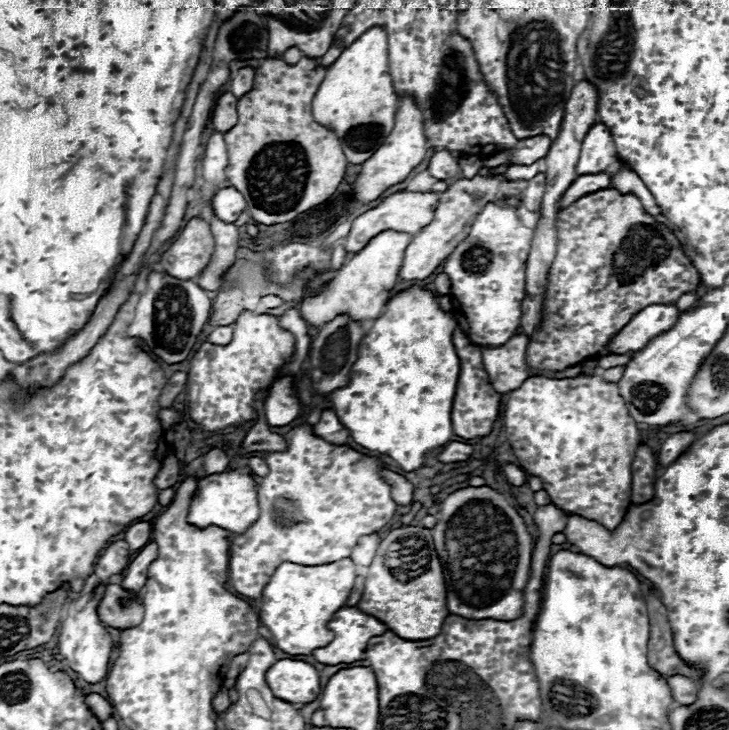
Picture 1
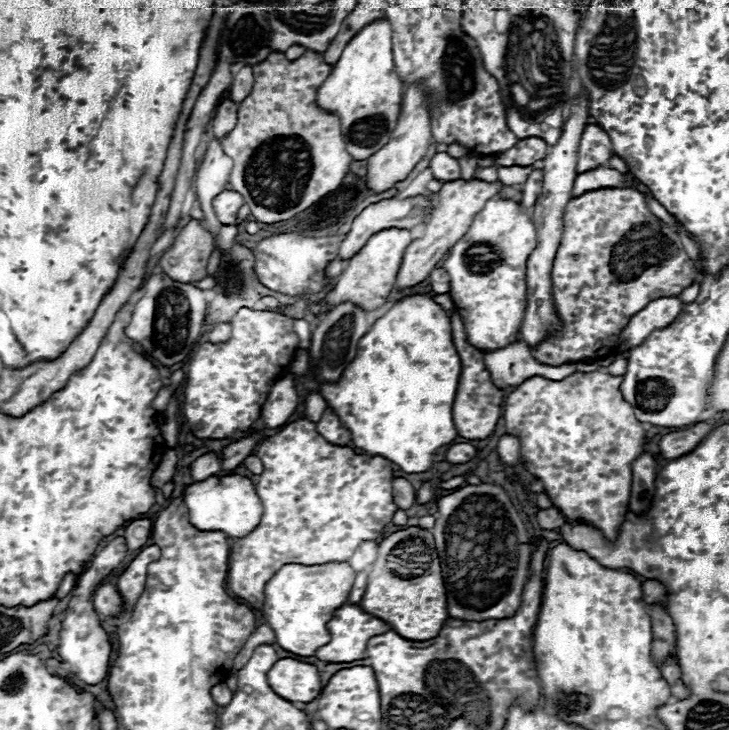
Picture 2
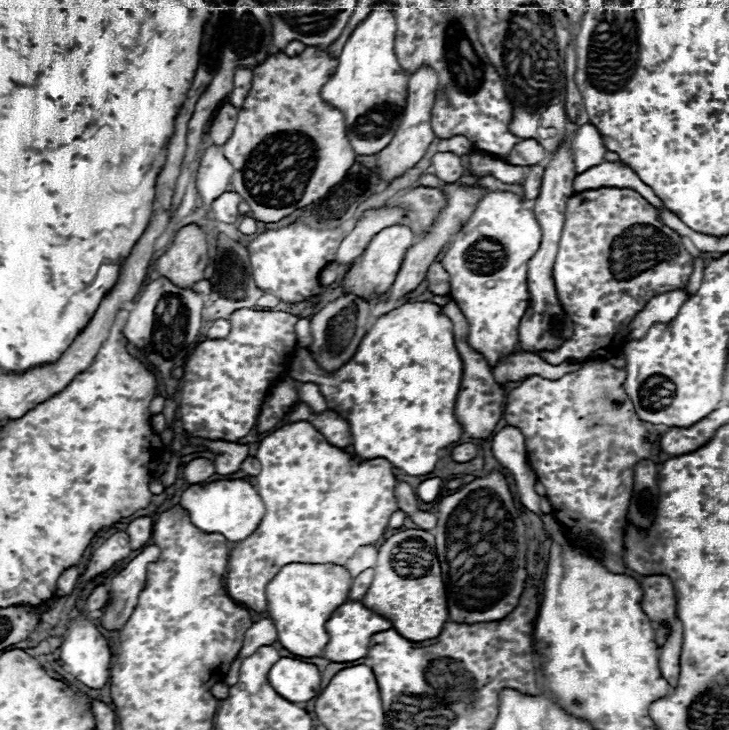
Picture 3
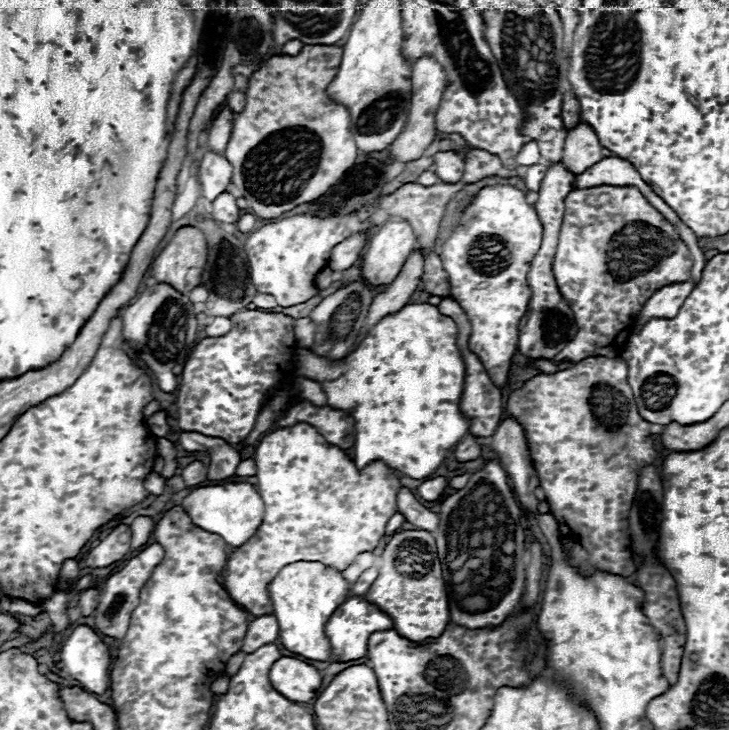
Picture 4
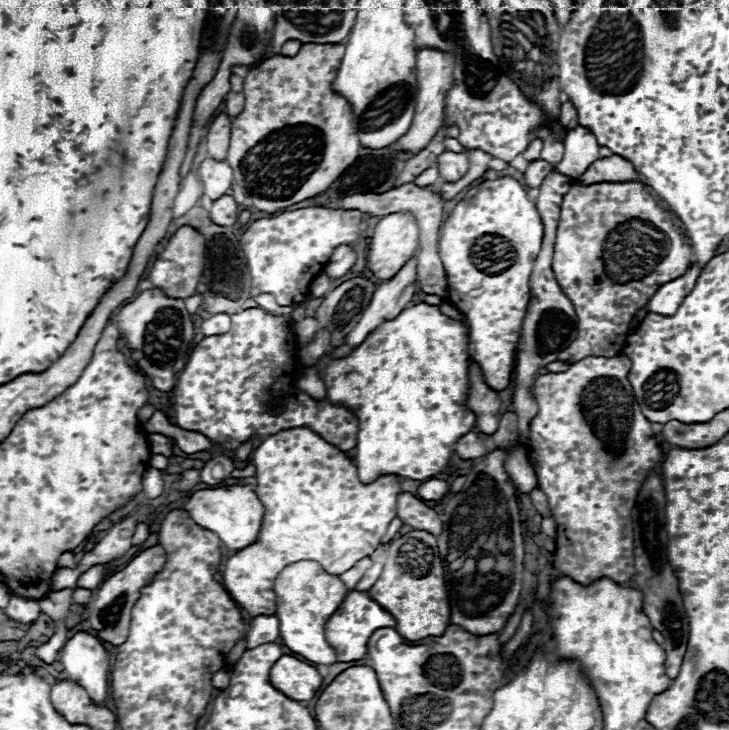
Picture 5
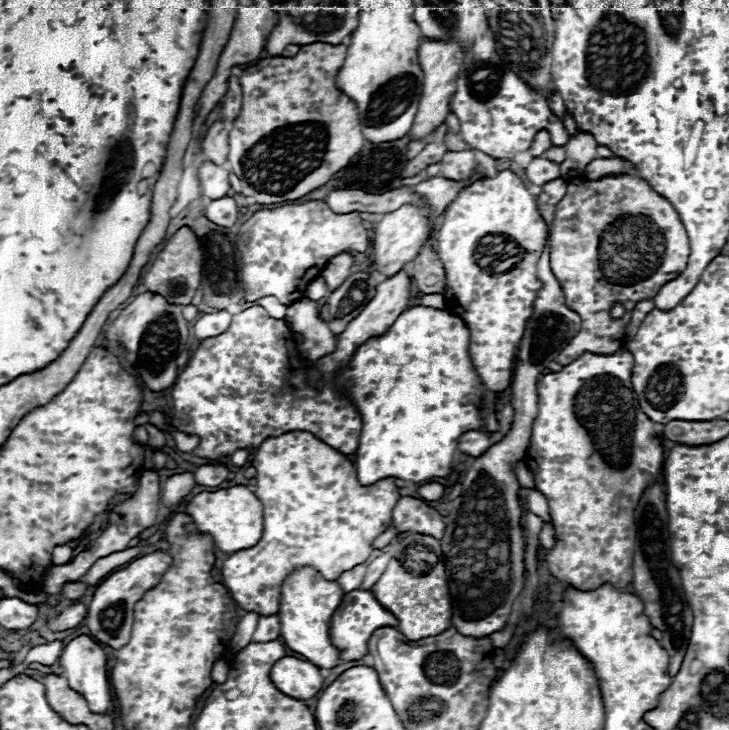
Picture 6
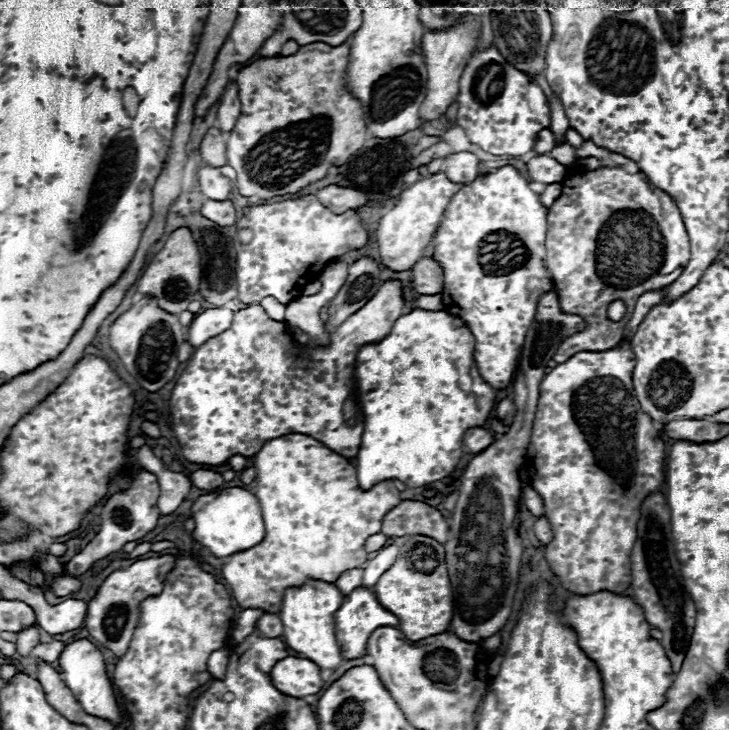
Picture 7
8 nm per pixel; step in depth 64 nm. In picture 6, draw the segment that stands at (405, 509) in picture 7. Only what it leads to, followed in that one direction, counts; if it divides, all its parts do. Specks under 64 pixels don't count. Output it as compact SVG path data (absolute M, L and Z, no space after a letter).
M404 496L398 500L392 512L392 524L396 534L412 532L412 534L428 534L436 540L442 540L446 524L438 510L426 506L422 500Z

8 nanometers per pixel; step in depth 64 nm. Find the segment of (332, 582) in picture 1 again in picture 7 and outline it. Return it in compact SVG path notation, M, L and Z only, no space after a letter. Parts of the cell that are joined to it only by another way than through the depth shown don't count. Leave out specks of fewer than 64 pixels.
M308 580L302 588L288 588L280 608L280 620L284 624L284 642L292 650L304 654L304 658L318 664L322 670L336 670L344 660L334 634L334 612L340 608L342 600L344 596L334 584L322 580Z

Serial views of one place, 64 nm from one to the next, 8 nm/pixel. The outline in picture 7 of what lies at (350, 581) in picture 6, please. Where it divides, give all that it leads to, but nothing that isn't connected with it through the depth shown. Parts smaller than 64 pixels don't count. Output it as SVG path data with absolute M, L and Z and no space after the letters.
M352 568L350 572L344 572L334 584L344 596L350 594L354 588L362 586L362 568Z

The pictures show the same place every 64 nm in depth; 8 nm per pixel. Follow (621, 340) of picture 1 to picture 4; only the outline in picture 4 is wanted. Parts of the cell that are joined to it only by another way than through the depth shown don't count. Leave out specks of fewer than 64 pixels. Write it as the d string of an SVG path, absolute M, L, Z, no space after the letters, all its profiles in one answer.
M676 282L654 292L654 296L650 296L650 300L640 310L636 318L636 328L642 328L642 324L646 324L650 318L674 318L692 288L692 282Z

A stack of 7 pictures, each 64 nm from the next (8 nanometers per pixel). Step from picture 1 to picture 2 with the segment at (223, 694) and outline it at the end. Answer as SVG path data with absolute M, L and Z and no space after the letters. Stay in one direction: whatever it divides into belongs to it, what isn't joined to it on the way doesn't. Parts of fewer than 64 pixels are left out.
M216 684L216 686L212 688L212 698L214 698L214 702L216 702L218 706L226 706L226 704L232 700L232 692L228 690L226 684Z

